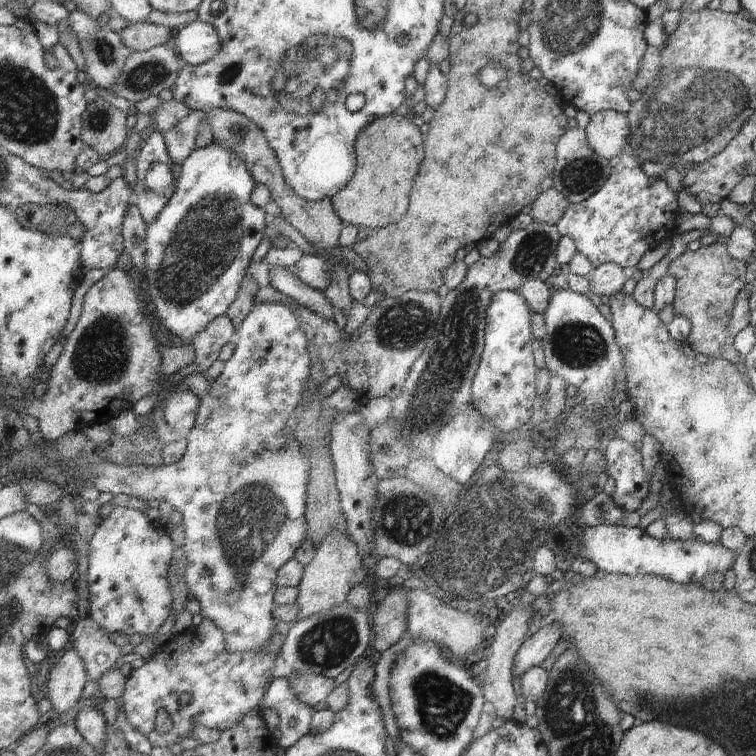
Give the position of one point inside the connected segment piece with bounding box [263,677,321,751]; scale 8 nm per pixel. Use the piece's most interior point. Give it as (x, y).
(296, 718)

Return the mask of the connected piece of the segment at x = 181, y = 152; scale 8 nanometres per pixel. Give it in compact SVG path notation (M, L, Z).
M192 111L181 124L169 132L164 133L168 152L172 156L174 164L182 165L193 152L195 152L195 140L199 136L199 126L205 120L205 111Z

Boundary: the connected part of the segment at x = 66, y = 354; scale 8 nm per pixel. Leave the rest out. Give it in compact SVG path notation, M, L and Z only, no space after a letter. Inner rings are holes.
M110 269L87 291L78 323L63 341L63 351L50 370L48 389L43 394L45 412L43 416L39 416L39 426L45 438L57 440L69 430L84 432L94 424L108 423L123 412L132 411L141 398L154 397L153 390L162 373L163 358L151 330L151 323L146 322L144 304L139 300L133 286L129 274L125 274L123 270Z

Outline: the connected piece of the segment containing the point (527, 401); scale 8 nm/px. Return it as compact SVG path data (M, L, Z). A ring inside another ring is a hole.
M500 291L493 297L492 304L488 308L486 342L476 377L473 378L472 404L490 421L491 425L501 432L511 432L531 422L533 404L539 395L537 385L542 371L535 366L535 356L533 356L533 346L531 346L535 338L532 314L528 299L520 291Z

